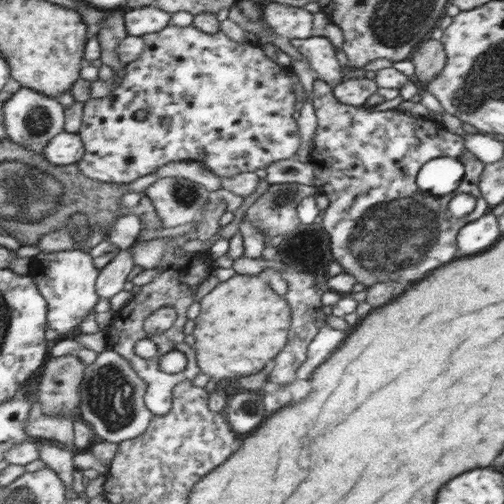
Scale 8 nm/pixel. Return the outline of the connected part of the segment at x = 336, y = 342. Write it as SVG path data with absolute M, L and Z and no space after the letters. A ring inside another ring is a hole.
M328 325L320 327L317 336L312 340L312 343L308 348L308 359L297 370L299 378L303 380L309 380L315 368L319 368L332 354L335 349L339 348L345 337L348 335L349 329L336 330L332 329Z

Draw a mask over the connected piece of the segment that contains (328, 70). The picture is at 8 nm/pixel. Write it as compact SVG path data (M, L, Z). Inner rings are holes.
M315 36L307 39L293 39L291 44L309 60L310 67L316 73L315 79L325 80L333 88L345 80L344 68L337 58L331 37Z

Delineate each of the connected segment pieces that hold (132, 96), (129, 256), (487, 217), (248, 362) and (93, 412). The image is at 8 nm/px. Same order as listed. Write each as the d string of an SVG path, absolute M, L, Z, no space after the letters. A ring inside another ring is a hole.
M171 24L167 28L163 28L163 30L159 30L159 32L147 34L143 38L146 43L145 51L137 60L127 63L123 82L109 96L97 99L91 98L85 103L84 124L78 133L85 145L85 156L77 162L83 174L101 182L129 184L129 182L135 182L141 176L147 176L147 174L159 170L165 164L177 160L201 162L215 174L223 176L223 178L233 178L237 174L257 172L257 170L267 168L267 166L279 160L287 160L296 156L296 152L301 147L300 124L297 124L298 118L293 116L295 110L297 110L297 96L295 96L297 86L295 84L299 84L299 76L293 71L292 67L281 66L271 58L267 58L263 48L259 48L258 45L238 44L233 42L225 32L219 30L219 32L209 34L195 25L181 28ZM139 110L146 110L147 118L145 120L135 118L135 112L139 112ZM167 117L171 120L169 126L163 124L163 118Z
M131 248L122 249L115 260L100 270L96 282L97 292L100 297L113 298L121 290L125 290L125 284L130 280L130 274L136 267Z
M485 212L477 220L464 224L461 236L457 236L457 252L461 252L461 256L473 256L495 244L499 238L497 220L498 217Z
M236 274L201 300L201 316L195 318L193 330L194 347L201 370L211 379L238 380L257 374L287 346L292 328L291 306L261 276Z
M106 346L103 351L96 354L94 361L87 364L85 370L84 385L81 387L81 404L79 406L78 416L86 421L102 440L119 443L137 438L148 430L149 425L155 418L152 410L149 410L146 404L146 395L148 392L148 382L145 382L133 364L127 360L121 353L114 348Z

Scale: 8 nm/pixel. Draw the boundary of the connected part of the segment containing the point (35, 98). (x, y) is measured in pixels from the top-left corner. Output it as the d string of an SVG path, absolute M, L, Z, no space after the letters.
M23 87L3 104L3 124L5 131L13 142L31 151L43 153L49 142L66 131L66 108L57 102L56 97L47 96L31 88Z

